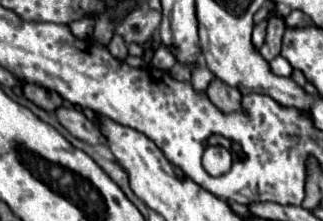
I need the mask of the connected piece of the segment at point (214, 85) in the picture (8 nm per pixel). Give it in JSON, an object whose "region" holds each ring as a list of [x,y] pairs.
{"region":[[[213,77],[213,81],[209,83],[209,99],[223,111],[223,113],[231,113],[231,111],[239,111],[239,103],[241,103],[241,93],[235,87],[229,87],[227,83],[221,83],[221,79]]]}

